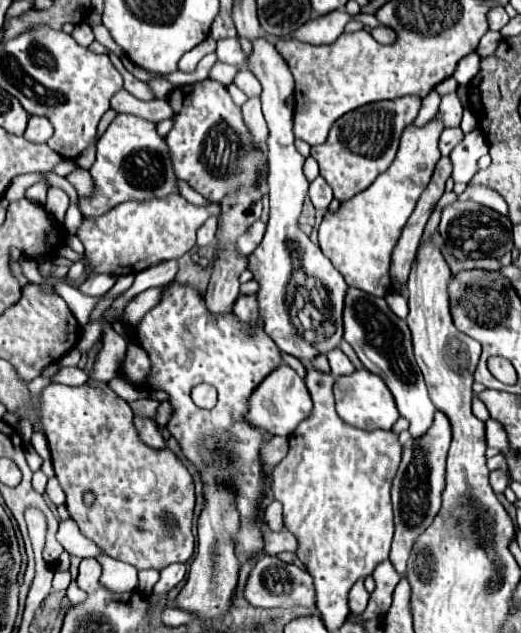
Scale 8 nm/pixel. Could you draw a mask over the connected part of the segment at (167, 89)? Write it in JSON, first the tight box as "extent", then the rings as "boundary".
{"extent":[149,79,175,99],"boundary":[[[153,79],[153,81],[149,81],[149,87],[153,89],[157,99],[165,99],[165,97],[169,97],[169,93],[173,91],[175,85],[171,85],[169,81],[163,81],[163,79]]]}

